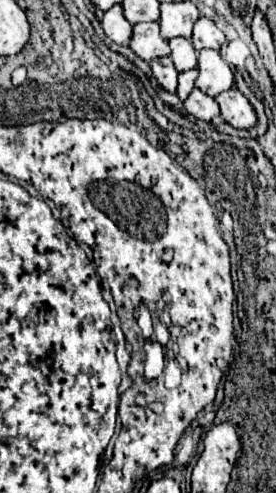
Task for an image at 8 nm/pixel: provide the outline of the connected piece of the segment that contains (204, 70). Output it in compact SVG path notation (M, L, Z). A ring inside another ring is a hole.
M214 49L200 51L198 71L200 71L200 75L196 79L196 87L202 89L204 93L208 93L210 97L216 97L218 93L236 87L234 73L232 73L230 65Z

